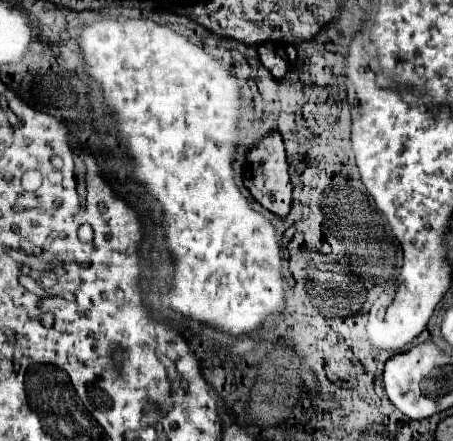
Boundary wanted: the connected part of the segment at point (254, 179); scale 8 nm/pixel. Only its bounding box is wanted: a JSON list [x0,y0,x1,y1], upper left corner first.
[243,131,291,217]

